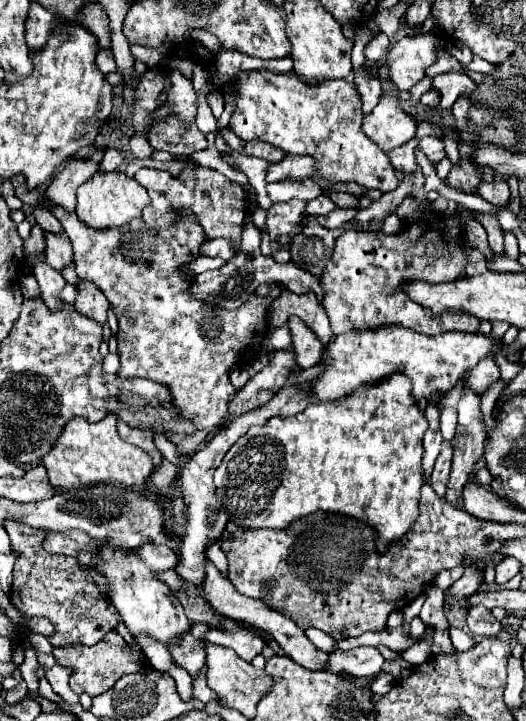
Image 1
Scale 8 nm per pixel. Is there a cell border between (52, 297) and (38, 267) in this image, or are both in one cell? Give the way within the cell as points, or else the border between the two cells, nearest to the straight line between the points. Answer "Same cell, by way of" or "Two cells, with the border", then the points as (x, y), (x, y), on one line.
Same cell, by way of (43, 282)

